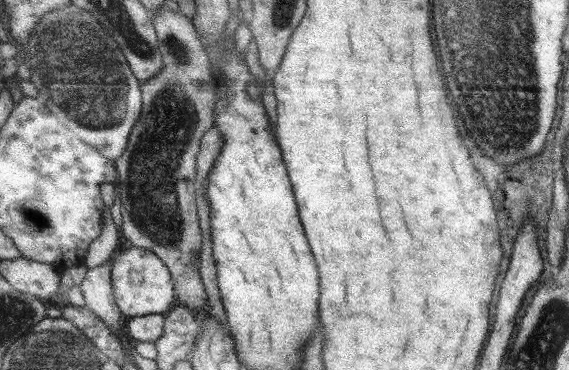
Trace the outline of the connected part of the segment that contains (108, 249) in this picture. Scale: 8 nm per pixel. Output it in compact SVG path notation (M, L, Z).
M105 208L105 230L103 234L93 242L87 254L86 265L91 269L102 267L105 263L111 261L113 254L121 246L122 228L115 224L115 218L111 214L111 208Z

